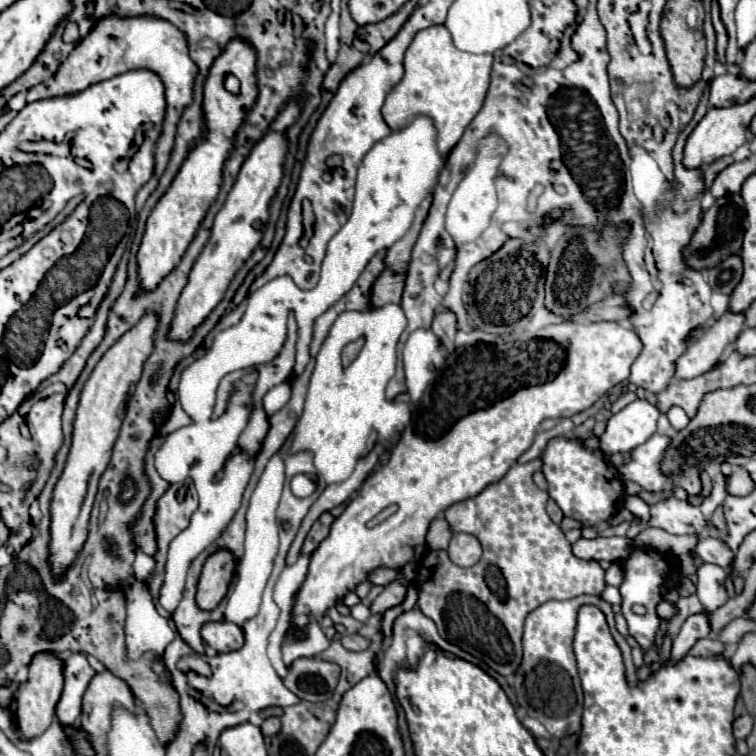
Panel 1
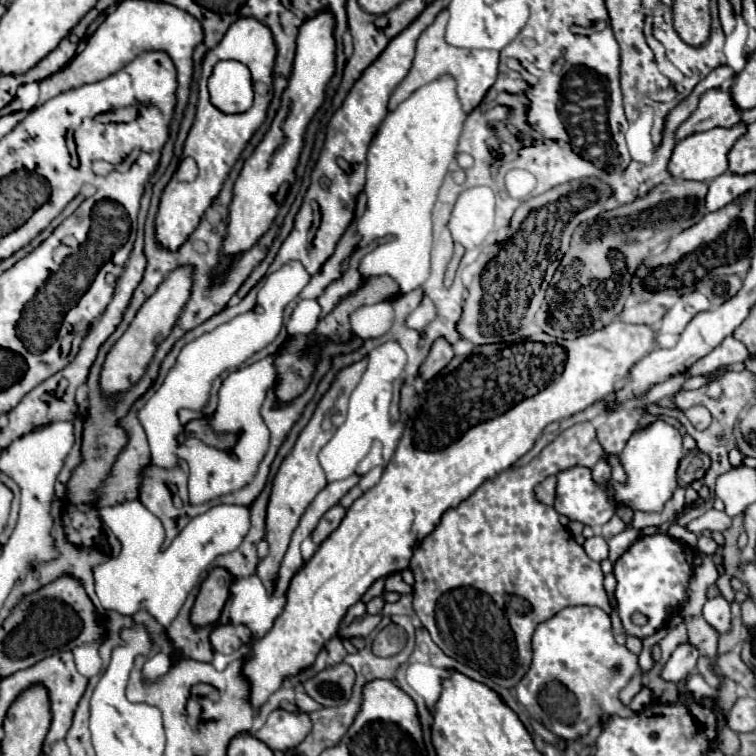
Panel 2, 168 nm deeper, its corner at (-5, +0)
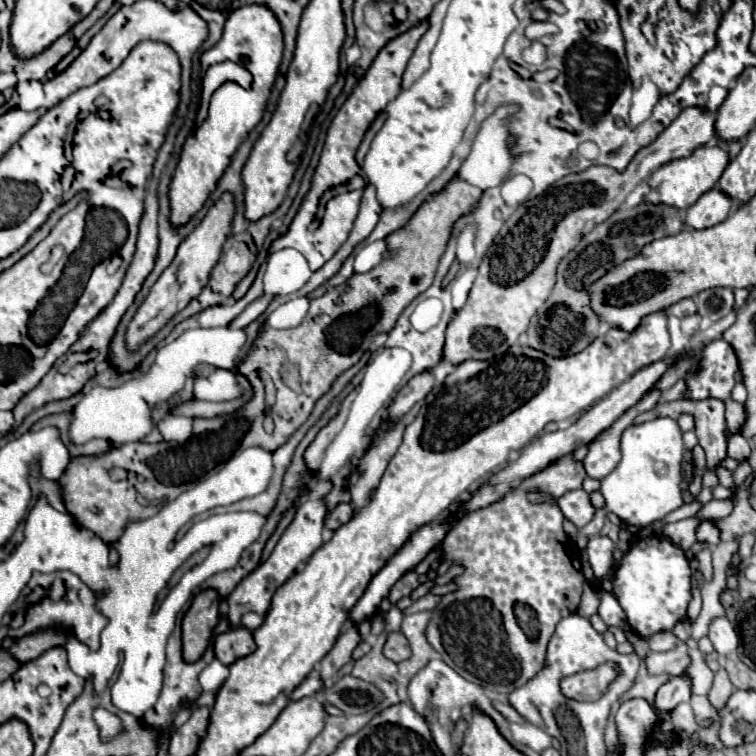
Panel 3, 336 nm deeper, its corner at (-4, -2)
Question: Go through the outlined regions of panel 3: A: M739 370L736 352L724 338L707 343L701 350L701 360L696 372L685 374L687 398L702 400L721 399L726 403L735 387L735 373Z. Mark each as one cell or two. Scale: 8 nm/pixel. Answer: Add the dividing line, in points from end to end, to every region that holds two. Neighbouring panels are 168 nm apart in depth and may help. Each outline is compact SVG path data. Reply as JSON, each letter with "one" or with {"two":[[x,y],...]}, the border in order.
{"A":"one"}

